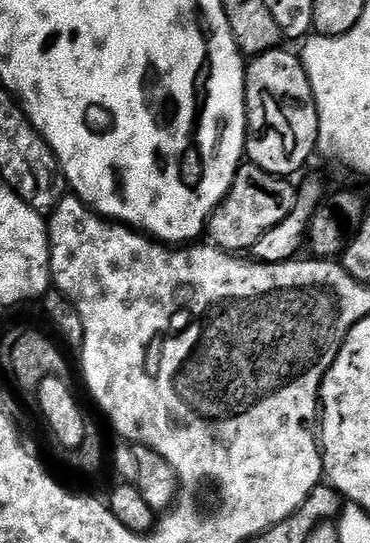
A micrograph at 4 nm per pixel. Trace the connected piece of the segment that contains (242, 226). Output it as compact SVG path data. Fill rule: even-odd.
M251 164L241 165L236 173L236 179L227 197L220 203L208 221L206 231L211 245L218 246L229 252L248 252L270 228L282 224L296 206L295 185L287 178L280 178L277 174L266 172L262 168Z

